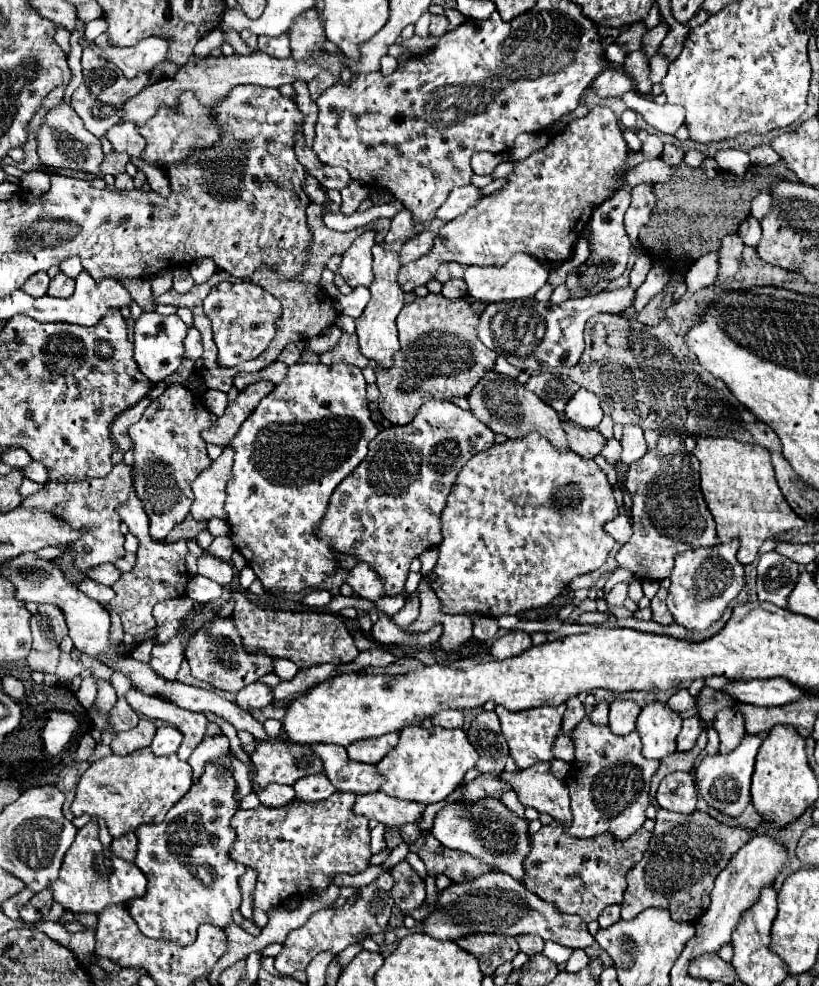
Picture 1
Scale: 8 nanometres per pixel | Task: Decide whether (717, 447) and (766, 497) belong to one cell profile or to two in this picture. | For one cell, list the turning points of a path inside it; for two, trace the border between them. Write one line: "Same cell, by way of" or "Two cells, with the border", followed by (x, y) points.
Same cell, by way of (739, 472)

